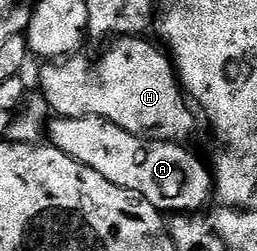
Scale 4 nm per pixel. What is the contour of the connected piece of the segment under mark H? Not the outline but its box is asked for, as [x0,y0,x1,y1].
[39,35,198,142]

